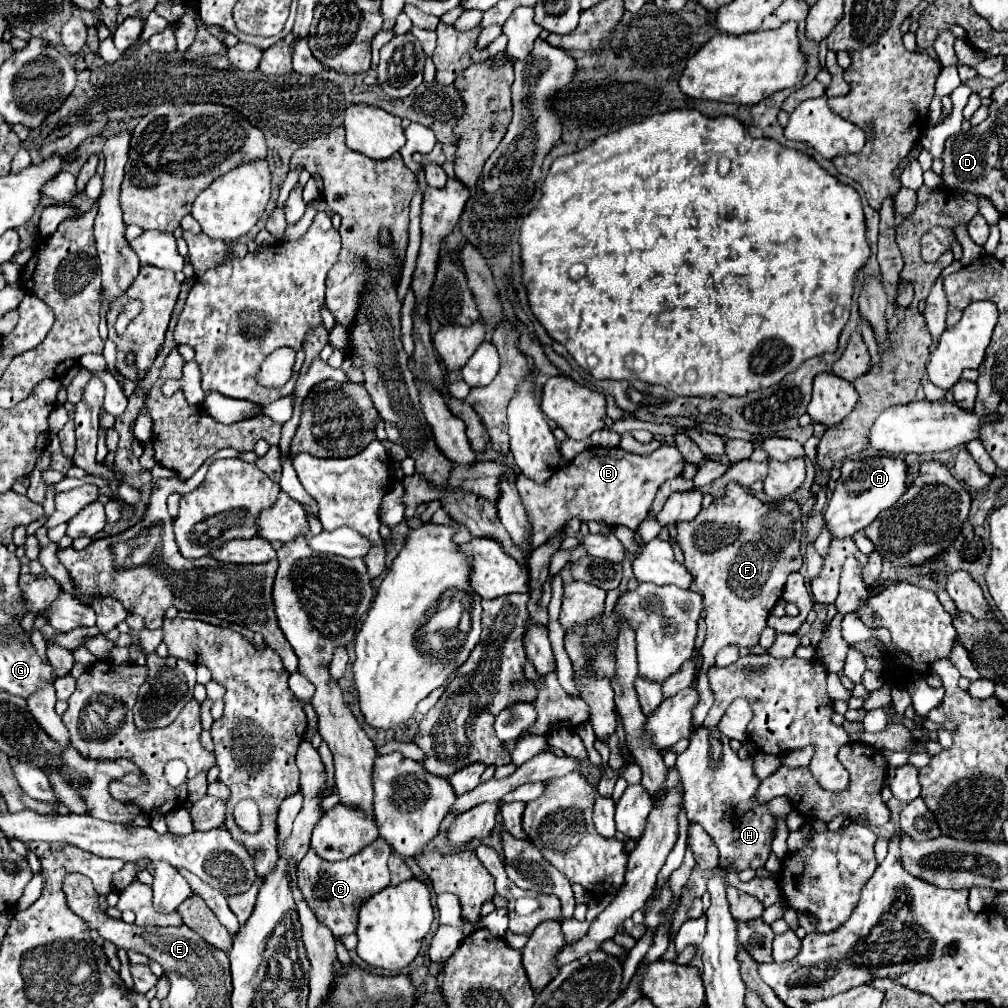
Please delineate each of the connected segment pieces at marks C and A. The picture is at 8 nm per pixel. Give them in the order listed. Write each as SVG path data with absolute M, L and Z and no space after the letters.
M376 838L368 848L362 848L356 856L344 862L326 862L318 858L312 850L298 864L298 886L304 894L306 904L314 910L318 920L328 926L336 936L346 936L356 932L358 910L374 892L380 892L390 884L388 872L388 856L390 846L384 838Z
M864 458L864 460L846 460L842 464L842 476L836 482L836 490L828 508L824 512L826 526L832 538L852 538L858 530L864 530L876 516L890 508L906 492L906 464L900 458Z

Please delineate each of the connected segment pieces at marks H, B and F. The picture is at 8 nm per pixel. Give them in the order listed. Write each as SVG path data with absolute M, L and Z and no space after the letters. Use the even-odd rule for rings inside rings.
M700 726L690 738L690 746L678 754L676 770L684 786L684 804L690 822L698 822L720 850L720 866L732 870L760 868L768 860L774 838L774 818L766 806L754 802L760 780L752 770L752 756L740 759L730 750L730 738L718 728ZM714 746L722 746L722 758L714 760Z
M592 446L578 454L566 468L556 472L548 484L536 484L524 474L518 474L516 488L532 524L532 548L544 544L568 518L576 516L582 522L602 520L608 526L624 524L632 530L648 516L652 500L660 484L668 478L680 476L684 466L682 454L674 446L660 446L648 456L632 454L622 448Z
M730 482L724 496L716 498L708 508L702 508L694 520L676 524L676 540L684 550L684 564L694 574L694 584L704 598L708 626L702 646L704 664L696 686L696 690L700 690L700 700L694 708L692 726L700 726L704 722L714 702L706 670L714 666L716 652L728 644L742 648L756 646L762 630L766 628L766 618L782 598L788 574L800 570L800 518L802 512L796 500L764 504L748 494L740 484Z

